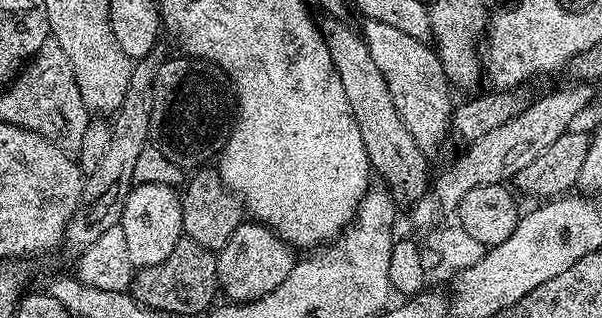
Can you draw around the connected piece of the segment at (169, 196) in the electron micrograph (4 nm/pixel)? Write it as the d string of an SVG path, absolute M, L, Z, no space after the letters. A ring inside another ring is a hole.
M165 183L135 185L123 204L121 224L129 259L136 270L165 263L165 259L169 259L169 251L177 247L179 238L183 236L183 202L176 186Z

